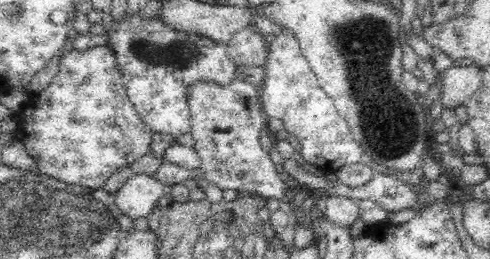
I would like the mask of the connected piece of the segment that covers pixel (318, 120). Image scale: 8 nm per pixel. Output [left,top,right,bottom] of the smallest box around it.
[260,30,366,173]

